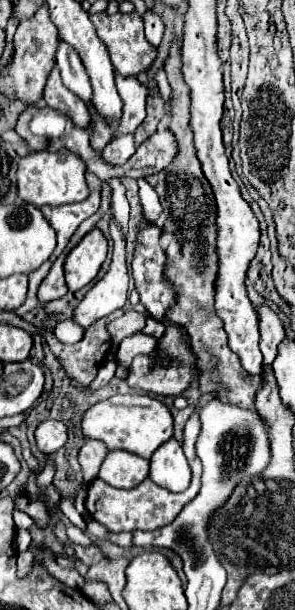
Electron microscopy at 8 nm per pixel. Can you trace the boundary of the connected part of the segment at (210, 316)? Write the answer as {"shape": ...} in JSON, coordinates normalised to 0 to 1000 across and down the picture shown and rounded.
{"shape":[[[590,64],[576,74],[576,90],[556,103],[556,116],[569,126],[569,136],[583,143],[576,156],[576,202],[569,211],[597,225],[603,251],[590,264],[542,284],[495,290],[502,300],[522,303],[522,310],[542,320],[542,333],[569,352],[556,379],[597,382],[617,395],[617,425],[590,428],[576,441],[563,441],[563,451],[576,461],[590,461],[603,474],[603,497],[569,510],[576,526],[617,533],[644,549],[644,566],[671,585],[678,602],[678,641],[732,641],[746,657],[780,657],[786,664],[820,664],[827,670],[854,667],[861,644],[875,641],[881,618],[847,618],[820,598],[800,579],[773,569],[773,552],[759,543],[756,526],[725,510],[725,454],[739,448],[739,418],[732,418],[732,343],[725,343],[725,320],[712,310],[712,300],[698,297],[678,264],[664,257],[651,211],[644,211],[644,146],[617,130],[617,90],[610,90],[610,67]]]}

